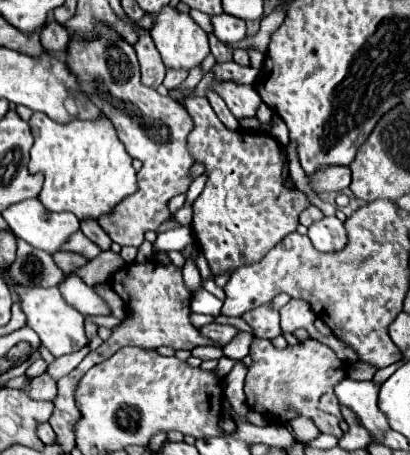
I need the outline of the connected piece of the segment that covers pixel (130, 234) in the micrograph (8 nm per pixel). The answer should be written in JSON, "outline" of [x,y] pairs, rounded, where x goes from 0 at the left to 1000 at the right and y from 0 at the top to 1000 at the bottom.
{"outline":[[[261,57],[241,62],[241,84],[227,92],[173,88],[159,136],[193,171],[188,180],[202,207],[276,268],[285,299],[320,347],[339,347],[349,356],[349,369],[334,378],[339,418],[305,435],[276,475],[241,484],[241,497],[290,541],[344,541],[359,505],[383,505],[393,488],[417,479],[412,440],[432,426],[451,426],[471,400],[466,365],[476,356],[451,321],[461,286],[471,286],[471,264],[441,224],[393,211],[378,193],[344,185],[329,105]]]}

